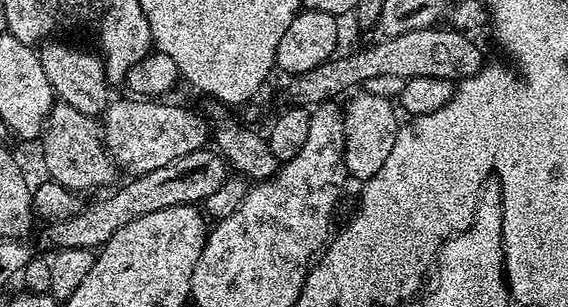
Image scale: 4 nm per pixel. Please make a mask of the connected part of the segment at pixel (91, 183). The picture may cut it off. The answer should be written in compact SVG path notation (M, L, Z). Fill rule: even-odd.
M53 101L52 110L44 121L43 131L38 139L40 150L44 153L44 166L48 169L47 177L62 184L67 190L85 192L104 186L115 174L117 167L104 146L102 126L93 115L78 112L70 104Z

